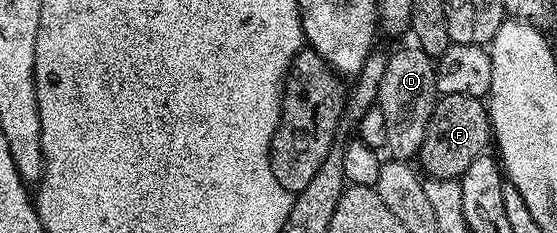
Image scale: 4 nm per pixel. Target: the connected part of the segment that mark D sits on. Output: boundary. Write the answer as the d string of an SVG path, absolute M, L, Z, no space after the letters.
M419 47L400 49L386 63L376 105L382 111L388 136L387 152L395 160L411 162L419 154L426 139L426 127L438 100L436 91L436 62Z

